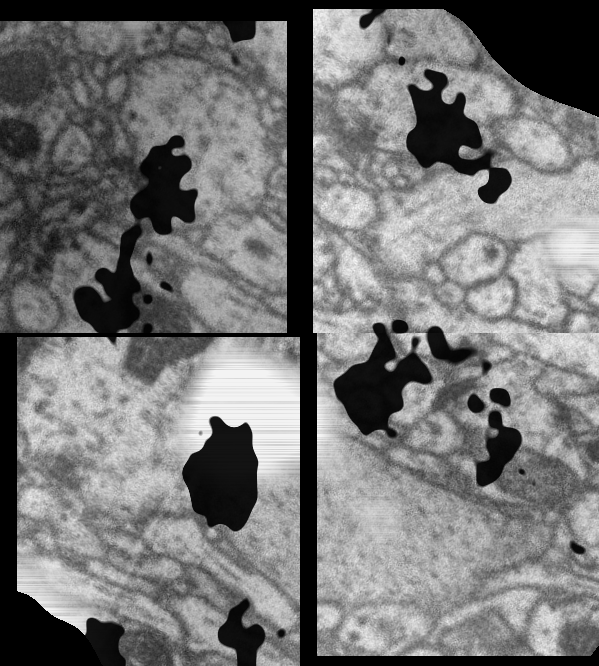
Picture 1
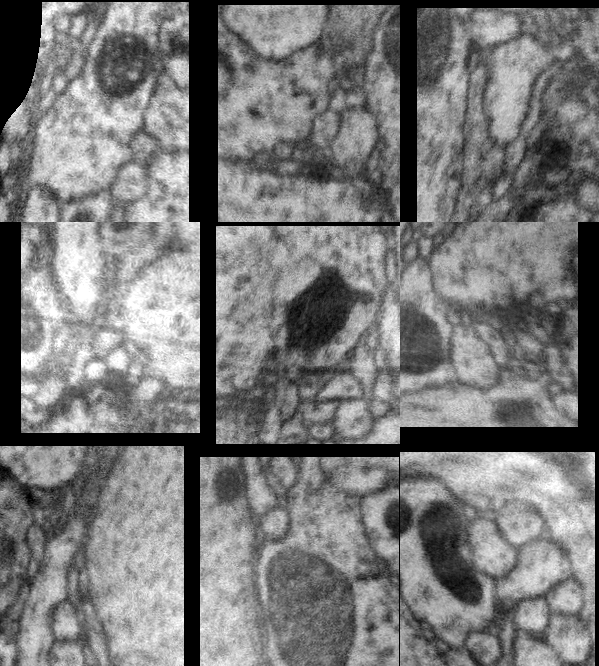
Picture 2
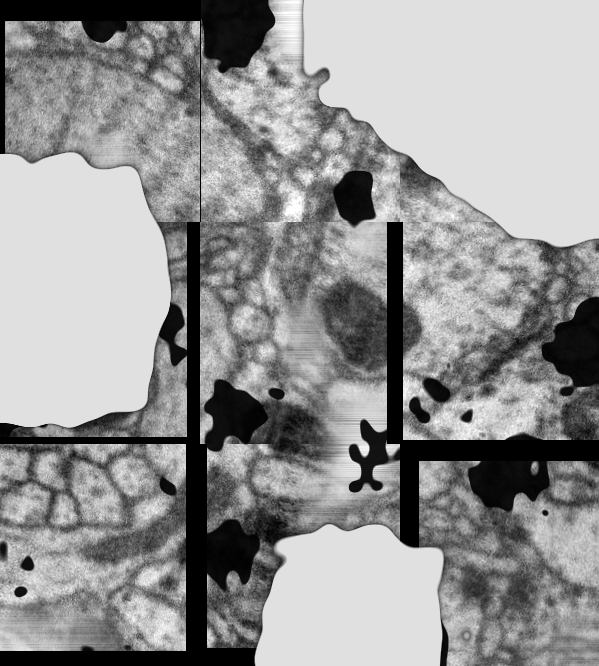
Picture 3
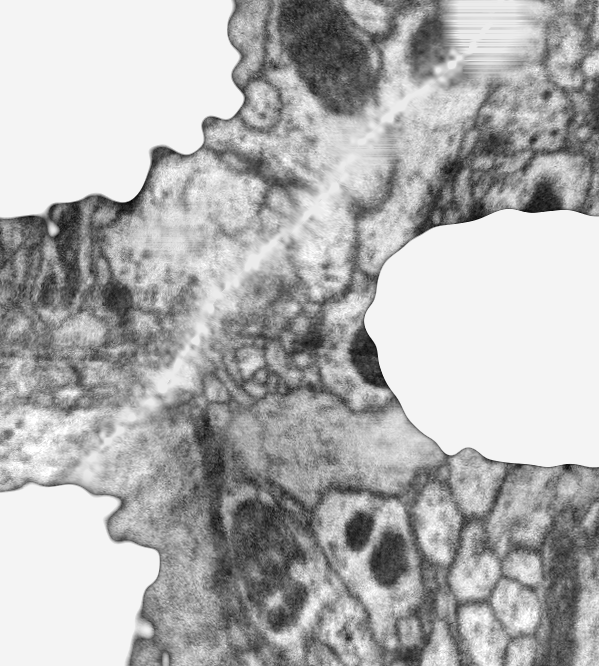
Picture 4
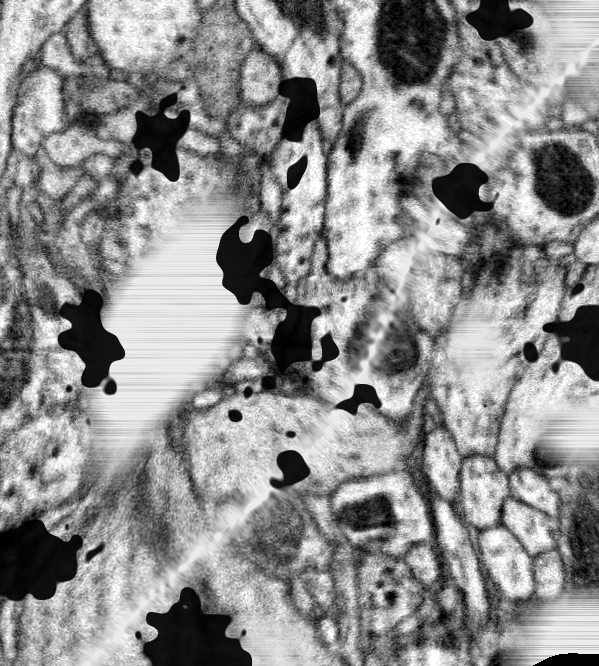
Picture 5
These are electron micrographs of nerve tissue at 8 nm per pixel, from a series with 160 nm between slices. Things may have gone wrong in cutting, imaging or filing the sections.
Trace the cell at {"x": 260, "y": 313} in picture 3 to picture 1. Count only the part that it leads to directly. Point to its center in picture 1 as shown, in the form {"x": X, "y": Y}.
{"x": 342, "y": 342}

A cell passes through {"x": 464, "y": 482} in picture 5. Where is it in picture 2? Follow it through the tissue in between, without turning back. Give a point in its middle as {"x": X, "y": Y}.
{"x": 532, "y": 616}

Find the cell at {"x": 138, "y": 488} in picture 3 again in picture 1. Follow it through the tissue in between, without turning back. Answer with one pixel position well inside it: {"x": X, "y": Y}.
{"x": 479, "y": 258}

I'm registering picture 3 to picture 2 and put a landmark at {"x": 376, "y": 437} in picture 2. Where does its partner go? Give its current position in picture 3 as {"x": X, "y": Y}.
{"x": 214, "y": 349}

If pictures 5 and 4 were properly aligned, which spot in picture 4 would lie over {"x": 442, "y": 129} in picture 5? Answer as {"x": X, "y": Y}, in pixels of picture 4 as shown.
{"x": 466, "y": 150}

